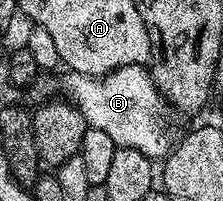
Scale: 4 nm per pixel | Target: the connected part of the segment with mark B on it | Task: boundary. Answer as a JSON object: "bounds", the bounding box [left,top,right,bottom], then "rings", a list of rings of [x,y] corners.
{"bounds":[62,65,173,161],"rings":[[[129,65],[102,77],[76,71],[67,71],[64,76],[62,94],[79,108],[88,127],[105,129],[105,133],[113,137],[116,147],[137,149],[137,153],[145,153],[152,161],[162,160],[170,152],[173,138],[167,124],[169,104],[155,87],[146,66]]]}

